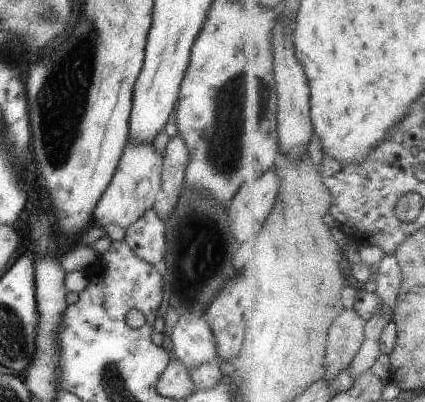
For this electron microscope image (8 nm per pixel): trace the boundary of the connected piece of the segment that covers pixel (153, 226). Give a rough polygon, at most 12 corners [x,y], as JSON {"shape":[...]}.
{"shape":[[150,207],[125,228],[137,259],[160,268],[164,222]]}

